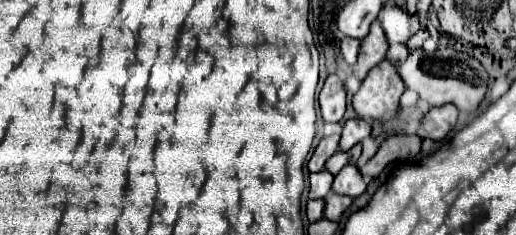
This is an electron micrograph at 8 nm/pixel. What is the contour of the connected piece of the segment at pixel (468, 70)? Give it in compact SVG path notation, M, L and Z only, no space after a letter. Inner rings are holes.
M411 49L409 57L405 61L397 63L397 73L401 75L405 87L413 89L419 93L419 97L423 101L427 101L431 107L439 107L445 103L453 103L457 105L457 109L461 111L475 111L487 91L487 71L483 69L483 65L479 61L469 59L469 55L463 53L463 61L453 61L453 59L437 59L437 57L429 57L425 55L423 49Z

